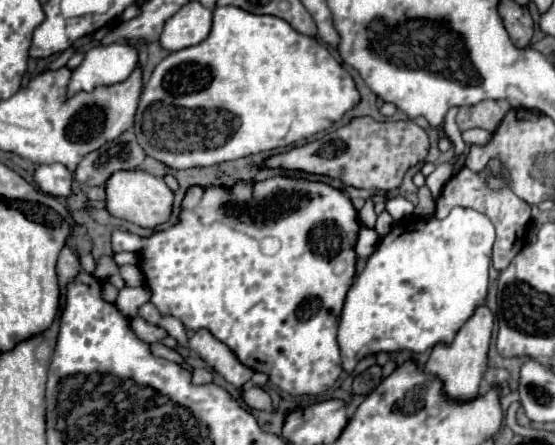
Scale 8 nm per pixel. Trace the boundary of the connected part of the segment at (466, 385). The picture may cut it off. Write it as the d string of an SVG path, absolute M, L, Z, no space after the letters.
M480 305L474 309L472 317L458 329L452 343L448 343L448 345L438 343L432 349L432 355L424 369L428 373L438 375L444 381L444 389L450 399L468 401L478 395L482 375L486 371L486 353L488 353L488 343L490 343L490 335L492 335L492 323L494 323L494 317L492 317L490 309L486 305Z

